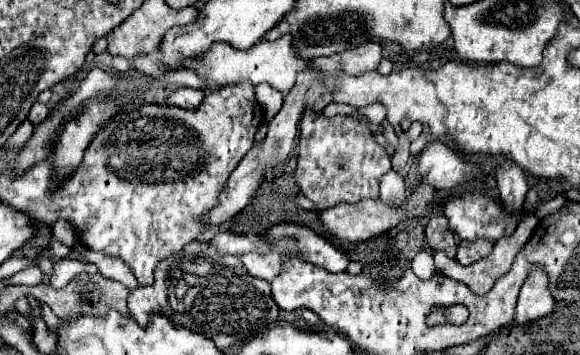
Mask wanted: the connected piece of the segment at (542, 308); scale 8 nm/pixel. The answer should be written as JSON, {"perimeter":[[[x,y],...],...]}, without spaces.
{"perimeter":[[[532,265],[518,297],[514,323],[528,323],[552,311],[554,311],[554,297],[550,293],[548,273],[542,269],[542,265]]]}

